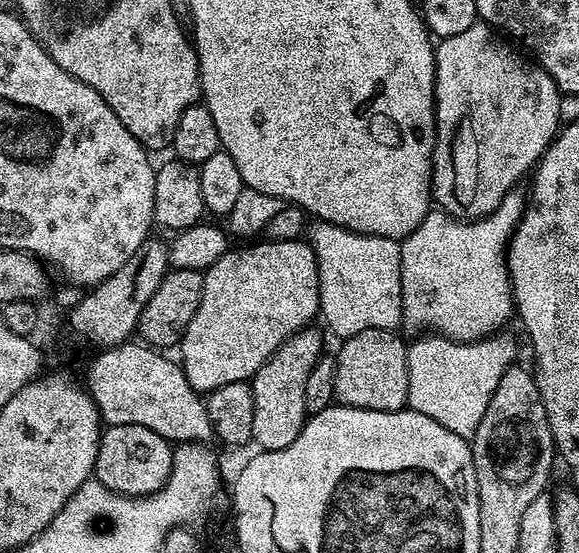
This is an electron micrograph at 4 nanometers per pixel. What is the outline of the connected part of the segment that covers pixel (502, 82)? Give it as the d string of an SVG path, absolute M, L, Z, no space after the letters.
M477 21L461 34L441 38L435 46L436 139L435 147L432 150L432 193L437 206L457 220L476 220L496 210L498 203L517 186L515 184L523 177L524 173L526 172L526 175L543 157L553 138L559 132L562 123L560 115L562 94L557 85L543 68L527 56L522 57L512 49L514 47L509 42L506 44L502 40L504 39L491 26Z

